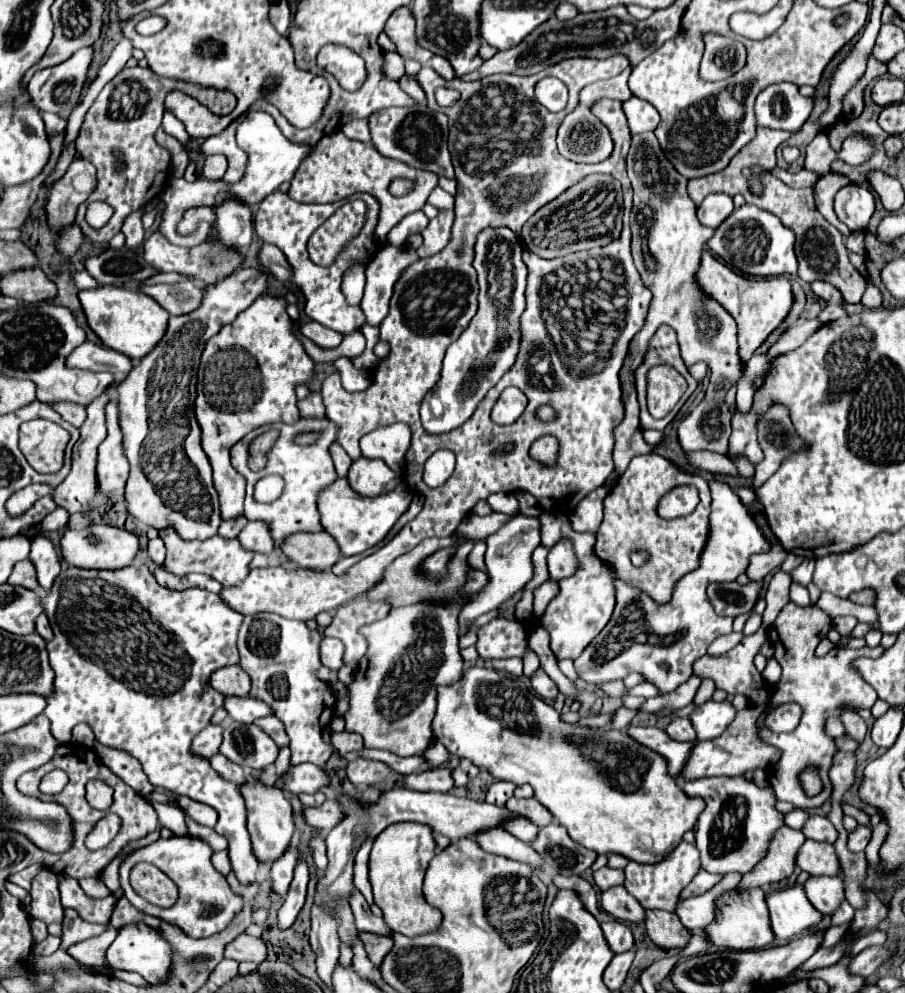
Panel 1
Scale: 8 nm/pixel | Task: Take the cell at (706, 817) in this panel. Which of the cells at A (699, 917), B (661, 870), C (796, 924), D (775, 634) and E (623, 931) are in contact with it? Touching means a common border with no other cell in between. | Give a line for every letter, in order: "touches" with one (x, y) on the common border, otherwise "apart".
A: touches (732, 873)
B: touches (699, 855)
C: apart
D: touches (773, 789)
E: apart

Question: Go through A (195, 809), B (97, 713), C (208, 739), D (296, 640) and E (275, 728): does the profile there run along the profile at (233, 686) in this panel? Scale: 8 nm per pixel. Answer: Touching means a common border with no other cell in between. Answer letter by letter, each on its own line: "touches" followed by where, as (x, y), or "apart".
A: apart
B: touches (217, 670)
C: apart
D: touches (248, 676)
E: apart

